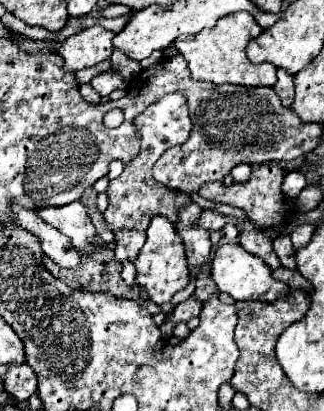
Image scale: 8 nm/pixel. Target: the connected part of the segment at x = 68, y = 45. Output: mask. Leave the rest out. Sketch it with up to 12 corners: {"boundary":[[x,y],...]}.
{"boundary":[[100,24],[64,42],[18,34],[20,50],[52,50],[64,70],[90,68],[112,54],[114,32]]}

